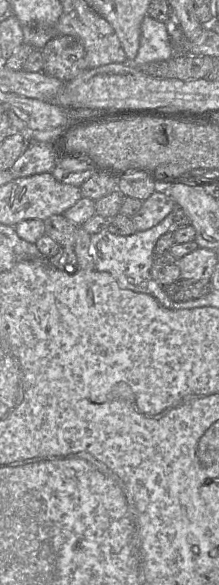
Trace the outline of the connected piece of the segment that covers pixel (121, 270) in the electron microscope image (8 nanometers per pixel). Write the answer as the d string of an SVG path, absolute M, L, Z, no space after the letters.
M173 210L157 225L144 231L136 231L127 236L111 233L108 229L90 235L90 254L95 262L95 269L110 273L122 288L153 296L161 306L175 308L175 301L170 299L163 287L151 276L154 260L154 247L157 240L173 228Z

